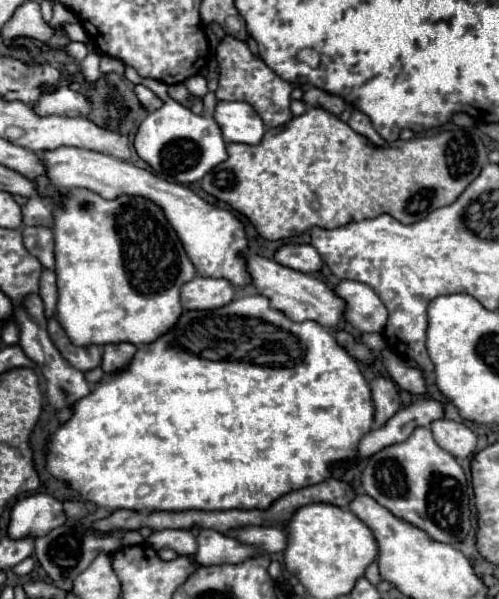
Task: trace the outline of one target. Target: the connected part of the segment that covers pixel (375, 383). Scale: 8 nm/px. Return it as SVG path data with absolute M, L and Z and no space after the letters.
M377 377L373 381L369 381L371 387L371 395L373 395L373 405L375 405L375 425L383 425L387 423L387 419L391 415L395 415L395 411L399 411L401 403L399 403L399 395L397 395L397 387L391 379L387 377Z

